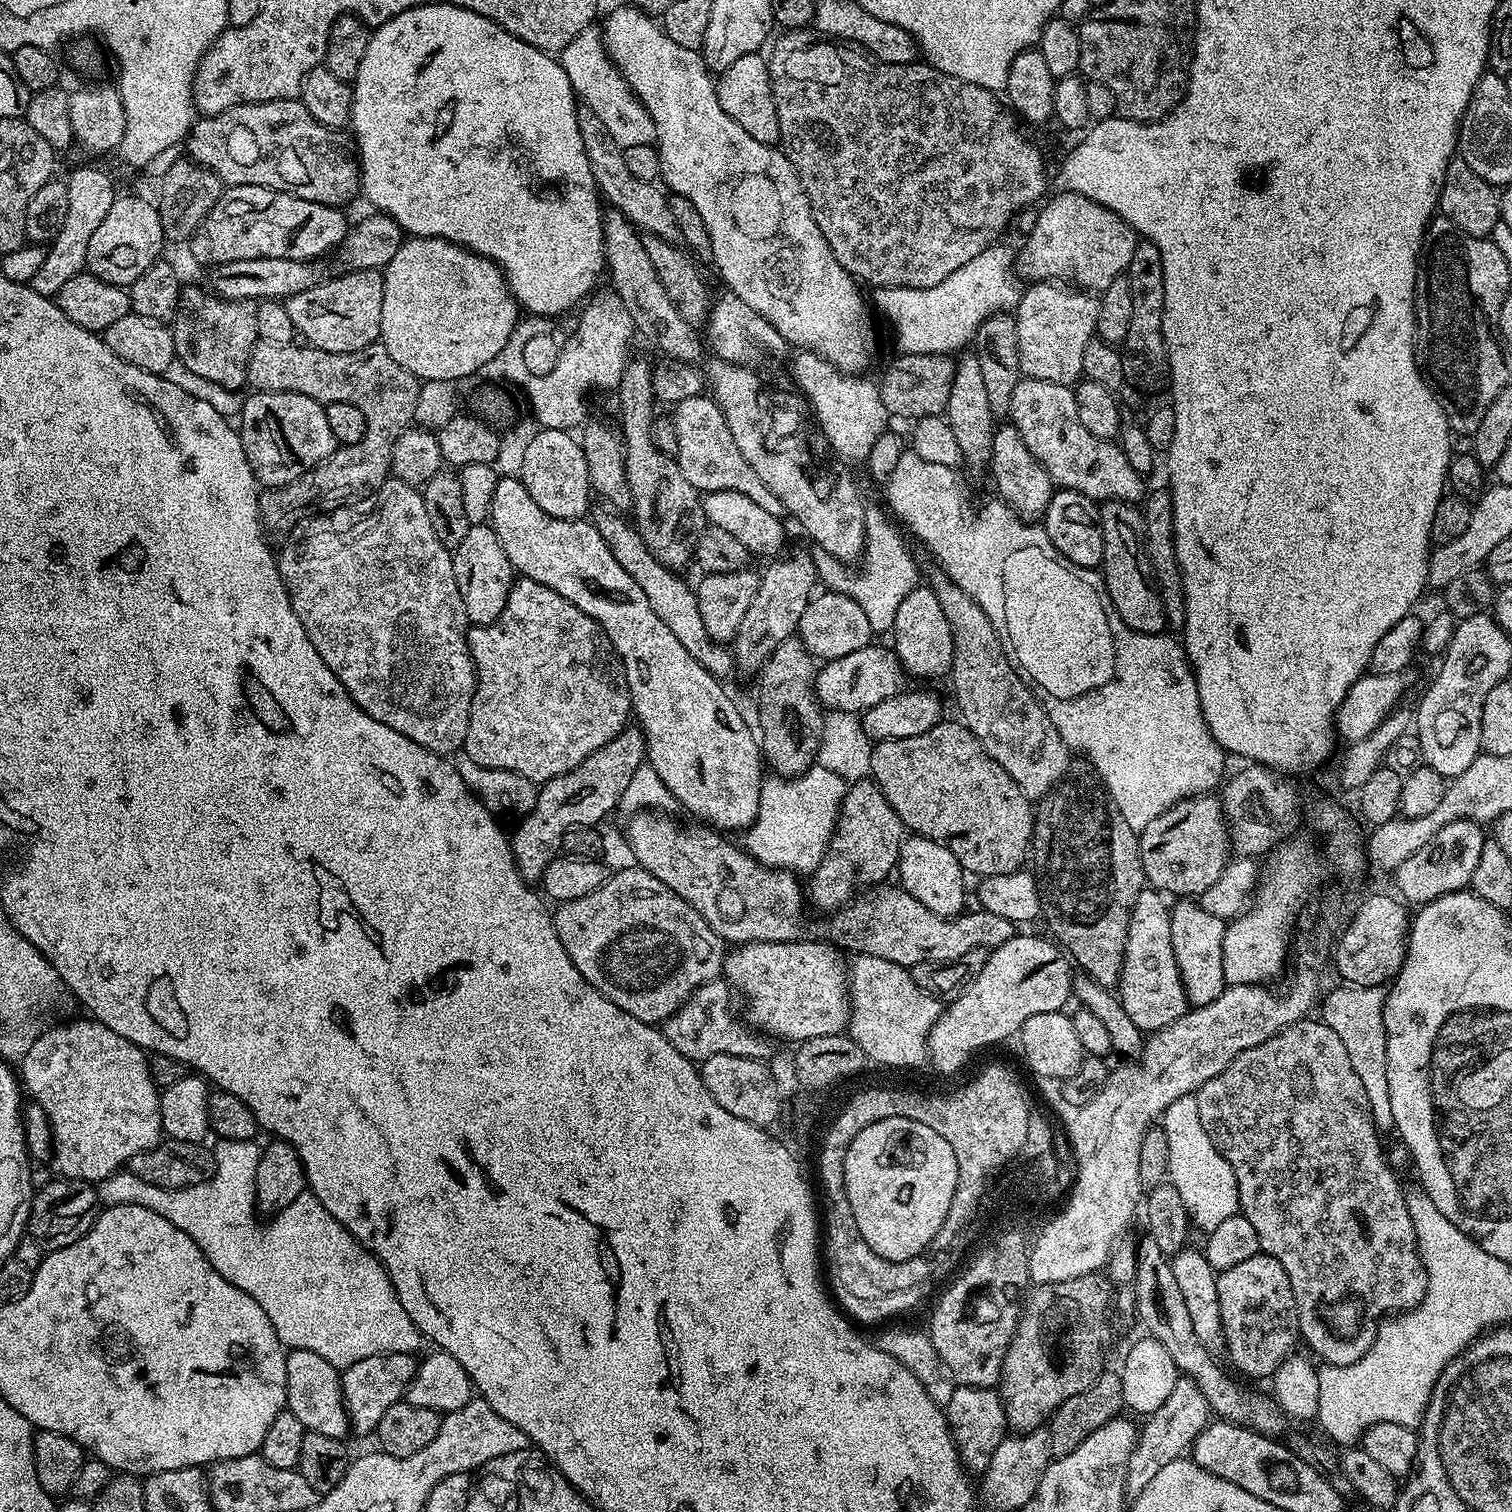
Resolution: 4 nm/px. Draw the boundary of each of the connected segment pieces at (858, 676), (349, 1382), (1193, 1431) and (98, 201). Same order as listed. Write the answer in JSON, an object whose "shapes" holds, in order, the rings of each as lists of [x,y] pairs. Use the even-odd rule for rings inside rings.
{"shapes":[[[[873,642],[862,650],[854,650],[854,654],[846,654],[846,658],[821,663],[816,673],[816,699],[828,710],[863,714],[868,708],[878,706],[878,702],[901,691],[900,676],[902,669],[895,651]]],[[[390,1353],[384,1356],[362,1358],[340,1372],[340,1385],[344,1399],[344,1411],[353,1433],[364,1436],[375,1433],[382,1414],[390,1406],[401,1403],[408,1391],[408,1383],[414,1378],[418,1360],[413,1353]]],[[[1178,1378],[1166,1402],[1162,1402],[1162,1406],[1158,1406],[1158,1410],[1154,1410],[1143,1423],[1144,1428],[1142,1424],[1126,1470],[1126,1492],[1132,1498],[1140,1496],[1146,1482],[1152,1481],[1169,1462],[1181,1459],[1191,1449],[1198,1434],[1202,1434],[1202,1430],[1210,1423],[1210,1409],[1205,1395],[1193,1380]]],[[[76,168],[66,176],[68,193],[70,194],[70,211],[66,213],[66,223],[58,230],[56,237],[47,245],[46,262],[42,262],[42,270],[34,274],[30,287],[43,296],[55,297],[62,290],[62,282],[74,278],[74,274],[85,271],[86,250],[90,250],[90,237],[98,230],[102,218],[110,210],[118,195],[112,189],[112,180],[104,172],[96,168]]]]}

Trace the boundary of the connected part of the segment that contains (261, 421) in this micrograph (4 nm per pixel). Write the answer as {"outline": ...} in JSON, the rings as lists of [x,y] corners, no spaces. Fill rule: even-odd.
{"outline":[[[253,391],[251,395],[240,408],[238,431],[257,485],[270,489],[294,482],[336,451],[338,445],[326,422],[324,405],[314,398],[286,392]]]}

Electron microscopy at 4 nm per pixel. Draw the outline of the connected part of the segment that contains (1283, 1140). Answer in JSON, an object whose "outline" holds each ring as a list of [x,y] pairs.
{"outline":[[[1312,1019],[1300,1020],[1297,1024],[1292,1024],[1283,1032],[1279,1032],[1274,1038],[1250,1050],[1242,1050],[1242,1054],[1238,1054],[1238,1058],[1234,1058],[1234,1062],[1230,1062],[1230,1066],[1222,1070],[1222,1074],[1210,1078],[1210,1082],[1196,1089],[1194,1094],[1198,1098],[1198,1115],[1202,1117],[1202,1126],[1206,1126],[1206,1134],[1210,1134],[1210,1142],[1214,1142],[1222,1158],[1230,1162],[1230,1170],[1234,1170],[1236,1175],[1240,1199],[1239,1215],[1245,1216],[1250,1226],[1254,1226],[1254,1234],[1258,1234],[1260,1251],[1282,1262],[1282,1270],[1286,1270],[1286,1278],[1290,1278],[1300,1319],[1300,1334],[1303,1343],[1308,1343],[1307,1351],[1324,1364],[1346,1366],[1358,1362],[1358,1358],[1368,1353],[1376,1337],[1376,1331],[1385,1317],[1389,1314],[1409,1312],[1411,1308],[1420,1305],[1426,1294],[1428,1275],[1418,1250],[1414,1222],[1410,1222],[1406,1192],[1405,1189],[1400,1189],[1400,1180],[1392,1173],[1394,1168],[1386,1155],[1386,1148],[1384,1152],[1383,1146],[1380,1145],[1382,1136],[1377,1131],[1374,1118],[1371,1116],[1366,1087],[1362,1084],[1362,1079],[1358,1078],[1358,1073],[1354,1070],[1353,1063],[1350,1062],[1350,1057],[1338,1034],[1319,1019]]]}

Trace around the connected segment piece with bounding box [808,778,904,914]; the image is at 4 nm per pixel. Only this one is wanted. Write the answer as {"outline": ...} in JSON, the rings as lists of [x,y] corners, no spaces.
{"outline":[[[871,779],[860,780],[853,783],[844,793],[841,817],[836,823],[836,832],[828,844],[828,850],[823,856],[819,867],[811,873],[810,886],[808,885],[809,901],[824,914],[831,914],[839,911],[854,896],[856,886],[868,888],[883,883],[888,874],[897,869],[900,860],[900,848],[904,841],[904,827],[898,814],[890,806],[888,800]]]}

